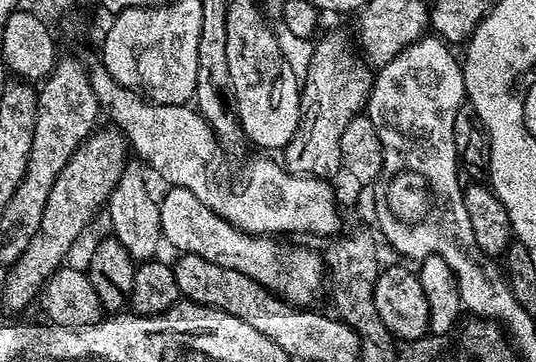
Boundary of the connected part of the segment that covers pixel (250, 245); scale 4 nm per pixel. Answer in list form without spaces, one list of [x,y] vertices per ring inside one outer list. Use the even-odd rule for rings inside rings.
[[[169,186],[166,191],[165,199],[162,197],[159,202],[163,238],[177,252],[203,256],[203,260],[211,260],[211,264],[219,264],[219,268],[235,268],[298,308],[312,307],[321,289],[322,292],[326,289],[326,265],[318,251],[316,254],[305,246],[284,246],[281,243],[284,241],[273,236],[246,234],[207,208],[207,204],[187,192],[187,188]]]

